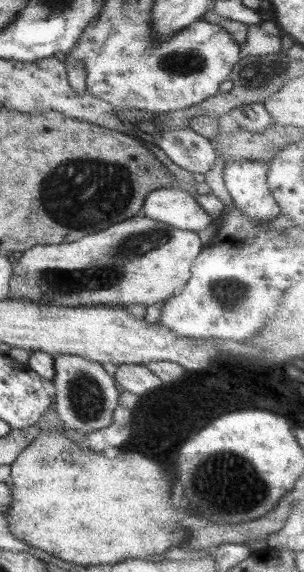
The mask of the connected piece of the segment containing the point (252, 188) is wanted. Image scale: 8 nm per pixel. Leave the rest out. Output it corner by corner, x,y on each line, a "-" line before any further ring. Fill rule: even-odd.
232,160
225,164
223,179
233,204
254,222
271,222
281,214
270,188
266,173
268,164
260,160

